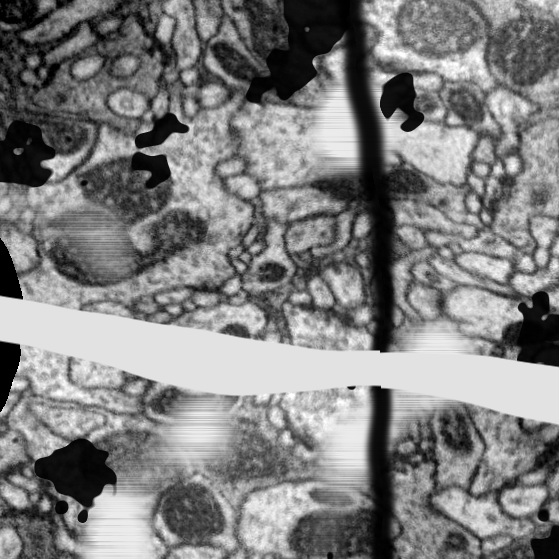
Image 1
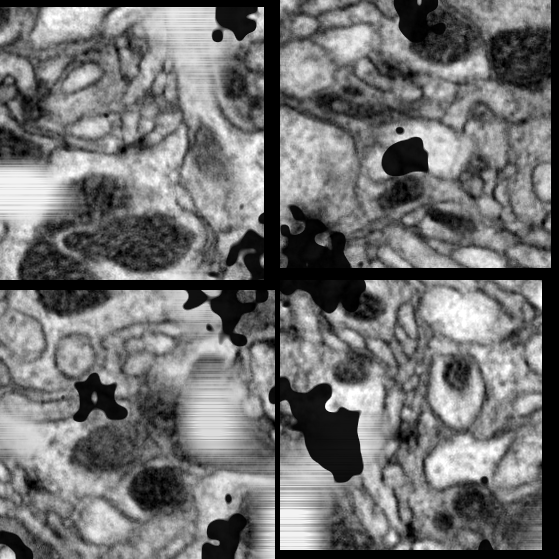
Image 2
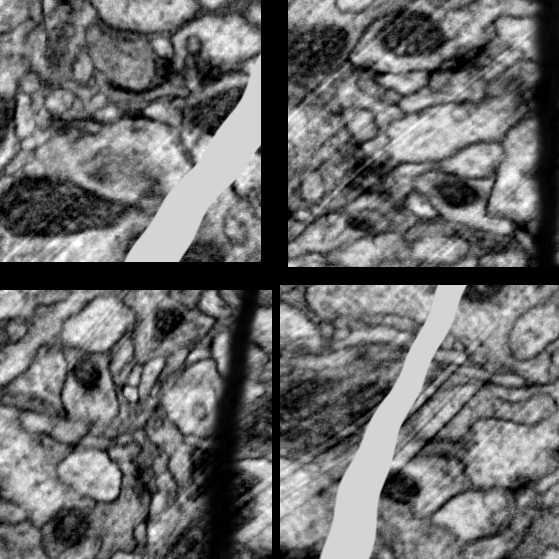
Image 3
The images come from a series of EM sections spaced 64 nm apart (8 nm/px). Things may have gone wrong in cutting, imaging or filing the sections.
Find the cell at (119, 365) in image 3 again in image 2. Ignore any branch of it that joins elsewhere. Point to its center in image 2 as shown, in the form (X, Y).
(405, 318)

